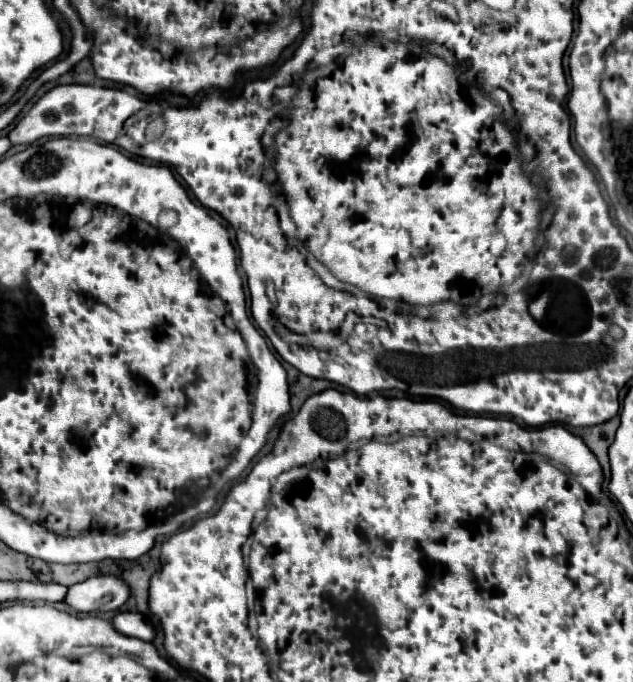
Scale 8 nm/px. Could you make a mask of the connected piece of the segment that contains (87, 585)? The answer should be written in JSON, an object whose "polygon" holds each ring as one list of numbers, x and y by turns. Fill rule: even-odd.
{"polygon":[[95,576,67,590,65,604,77,612,111,612,123,606,129,598,129,588,115,576]]}

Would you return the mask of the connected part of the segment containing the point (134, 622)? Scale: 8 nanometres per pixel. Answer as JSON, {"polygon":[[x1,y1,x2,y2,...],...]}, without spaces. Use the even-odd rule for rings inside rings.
{"polygon":[[119,612,113,618,113,628,123,636,135,636,135,638,147,640,147,642,151,642,155,636,153,626,139,612]]}

